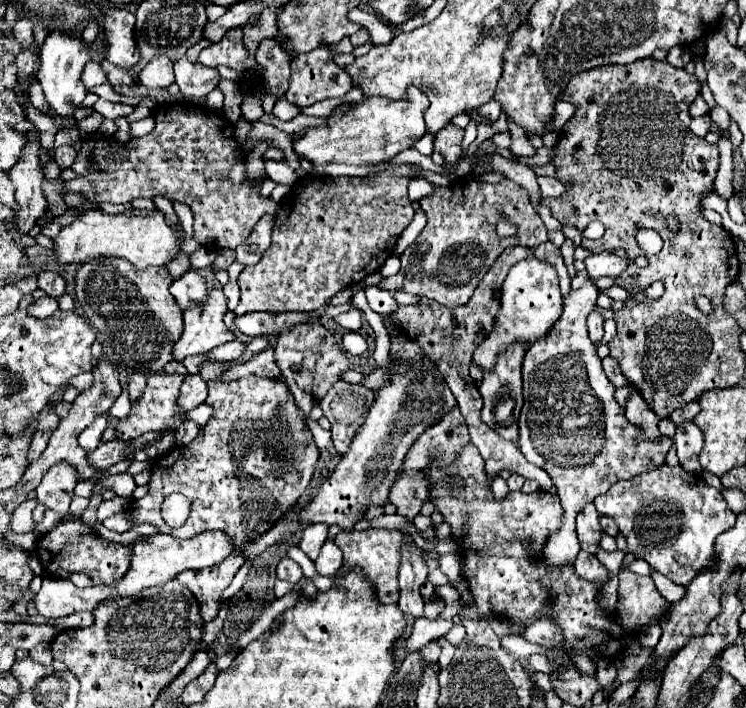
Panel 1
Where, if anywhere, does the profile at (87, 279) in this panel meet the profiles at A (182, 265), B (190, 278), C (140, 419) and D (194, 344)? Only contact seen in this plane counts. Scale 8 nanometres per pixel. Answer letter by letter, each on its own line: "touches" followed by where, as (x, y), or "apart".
A: touches (169, 272)
B: touches (174, 297)
C: touches (155, 372)
D: touches (180, 335)

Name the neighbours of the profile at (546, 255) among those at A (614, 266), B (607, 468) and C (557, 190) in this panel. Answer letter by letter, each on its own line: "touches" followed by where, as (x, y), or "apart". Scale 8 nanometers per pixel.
A: apart
B: touches (569, 289)
C: apart

